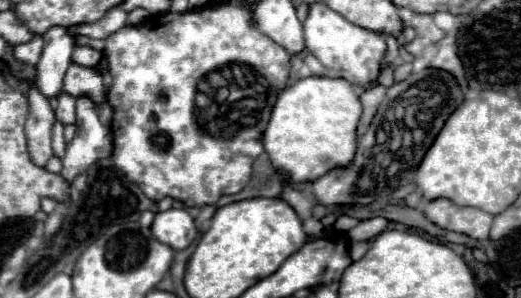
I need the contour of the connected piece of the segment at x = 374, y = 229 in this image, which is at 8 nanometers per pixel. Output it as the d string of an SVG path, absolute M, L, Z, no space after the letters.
M371 217L371 219L365 219L365 221L359 221L359 225L355 229L351 229L347 233L349 241L367 241L367 239L373 239L377 237L379 233L383 233L387 229L389 221L385 217Z

